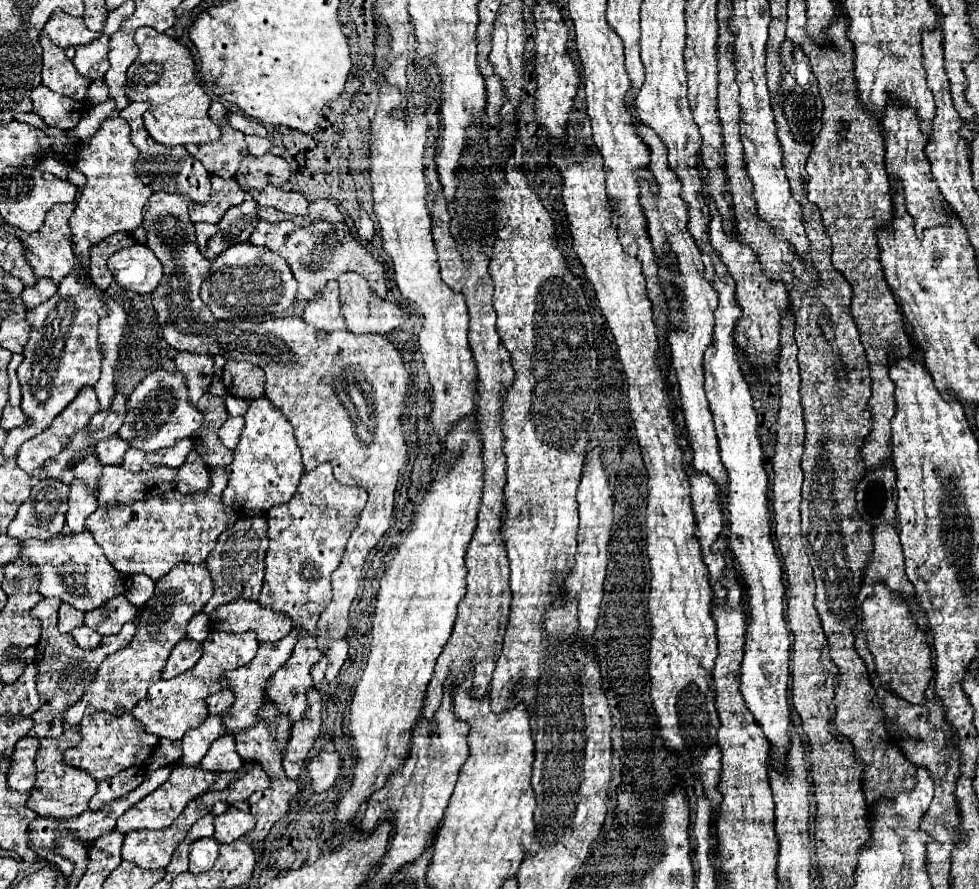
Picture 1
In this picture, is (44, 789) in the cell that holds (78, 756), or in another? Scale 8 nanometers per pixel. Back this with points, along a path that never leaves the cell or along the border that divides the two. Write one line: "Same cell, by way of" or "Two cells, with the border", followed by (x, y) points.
Two cells, with the border (78, 726), (80, 731), (79, 744), (64, 752), (63, 763), (66, 763), (69, 767), (76, 767), (86, 771), (98, 782)

